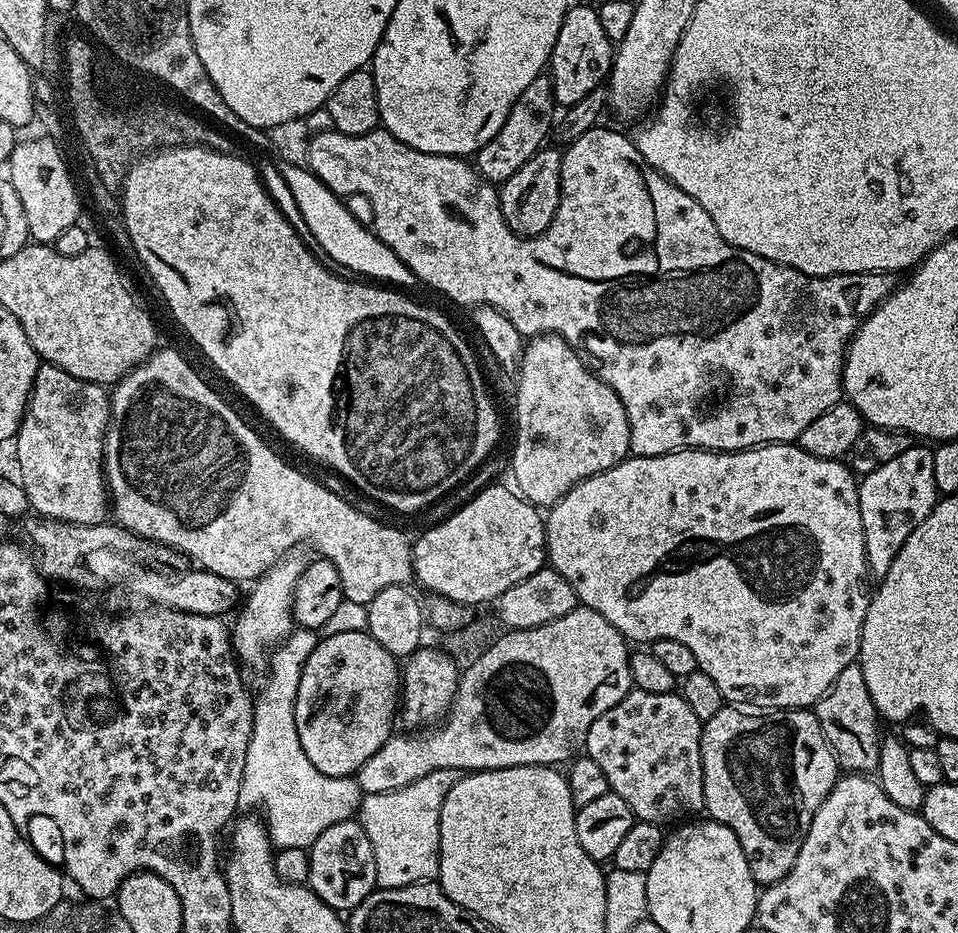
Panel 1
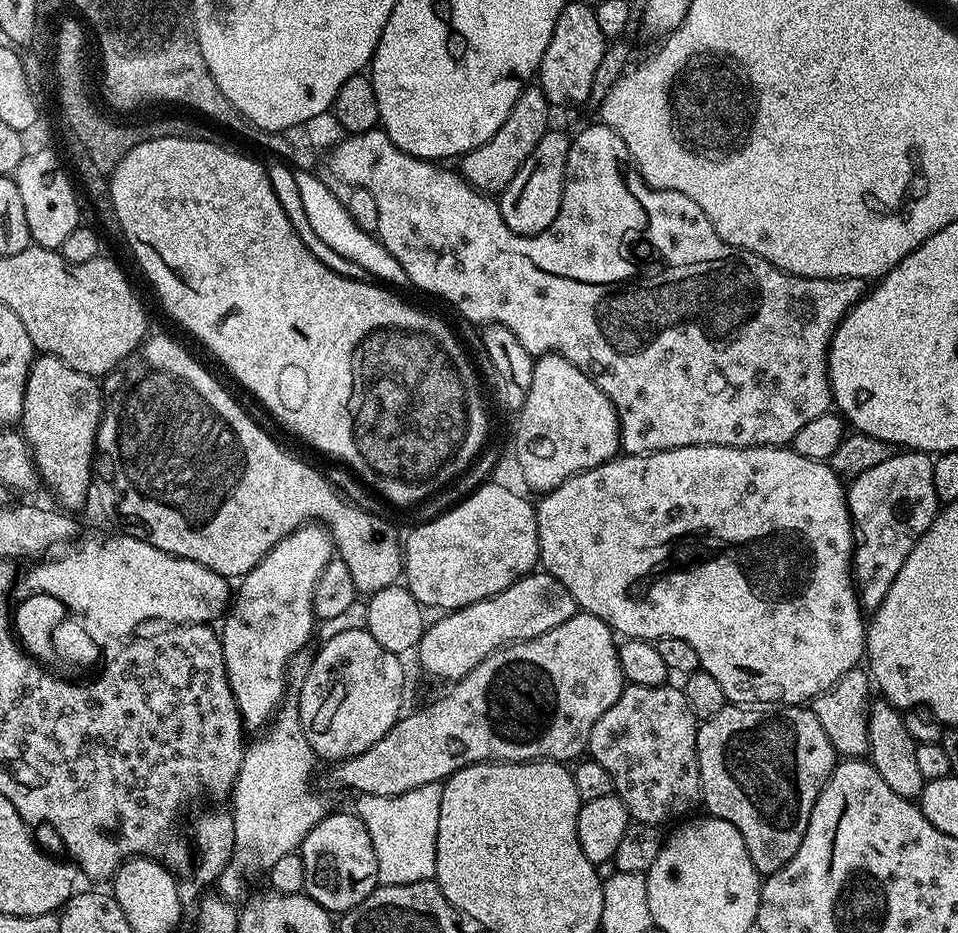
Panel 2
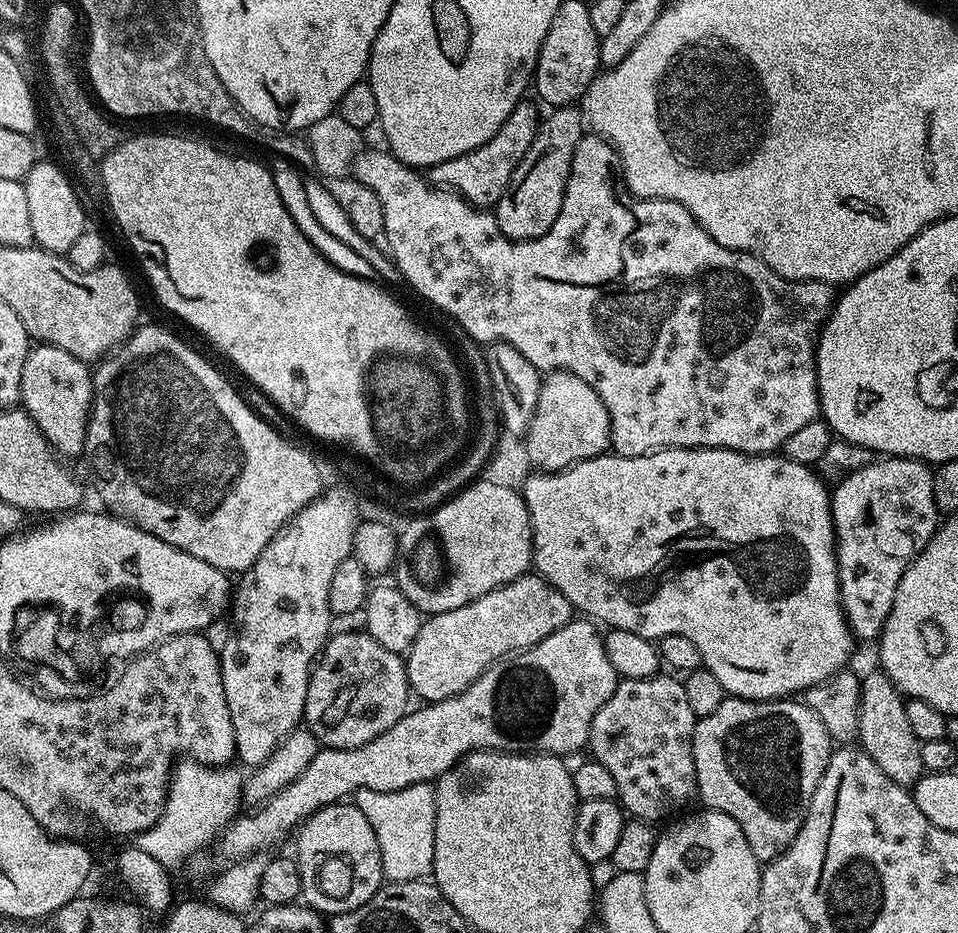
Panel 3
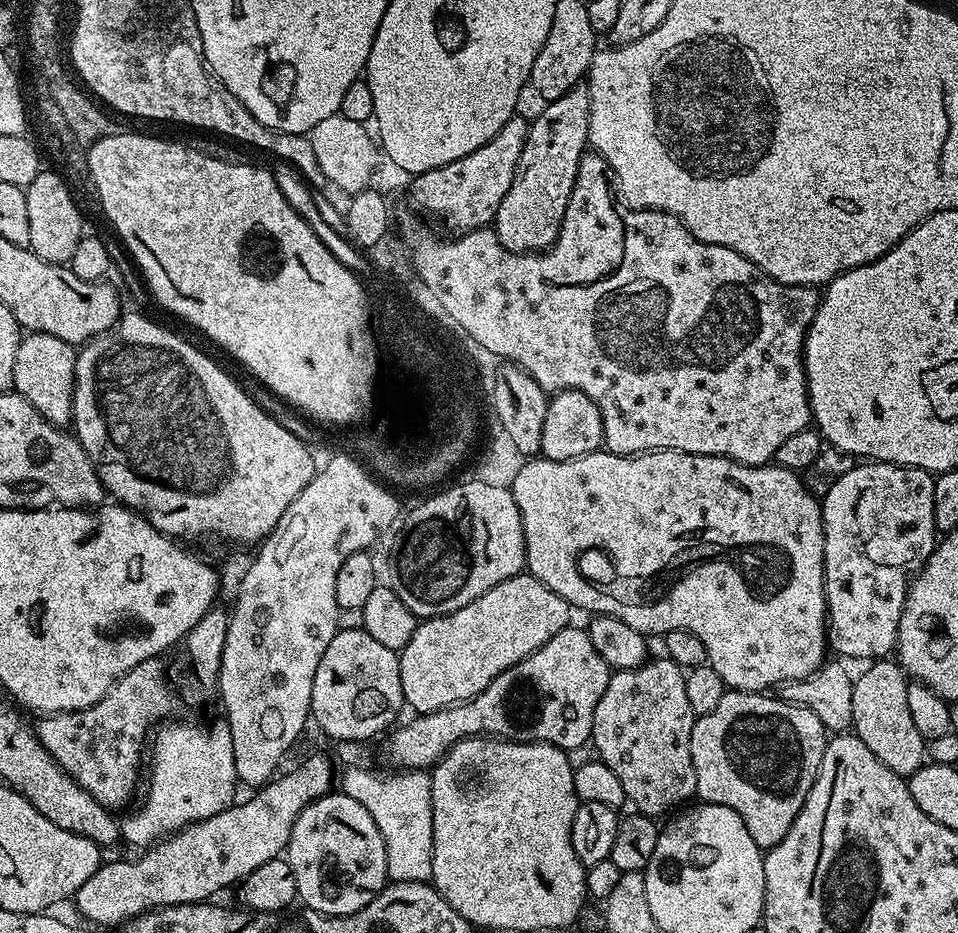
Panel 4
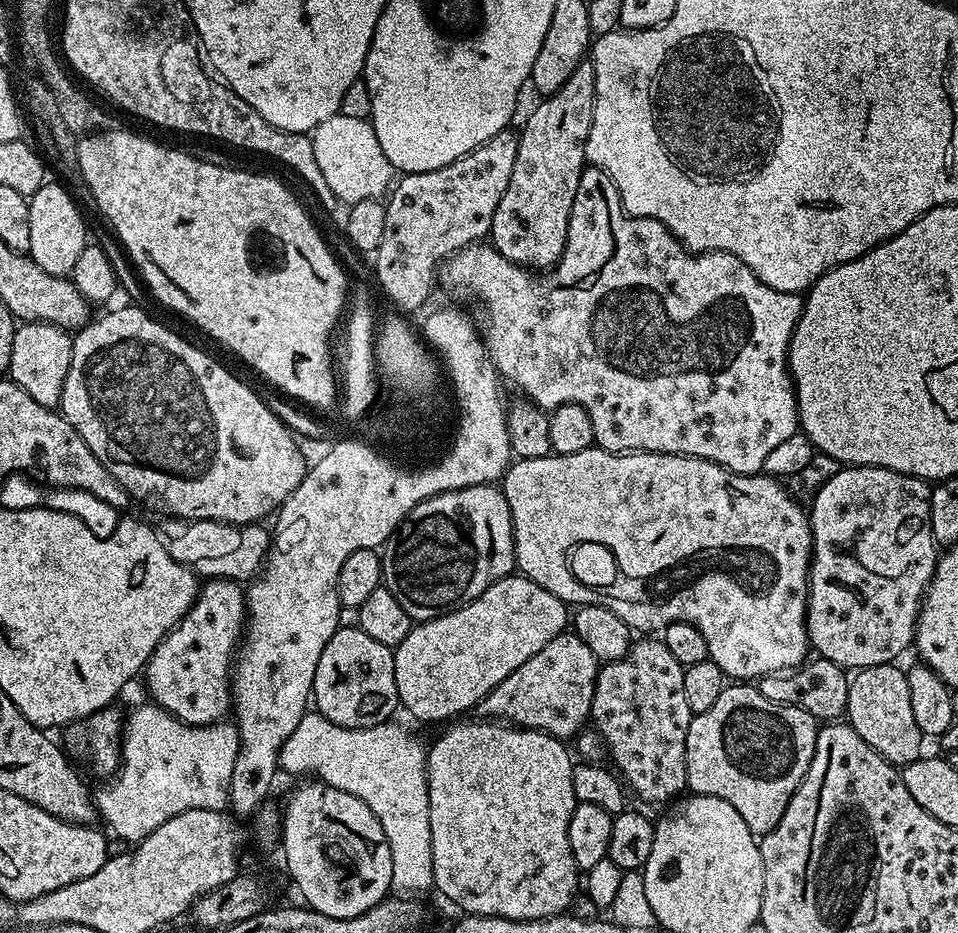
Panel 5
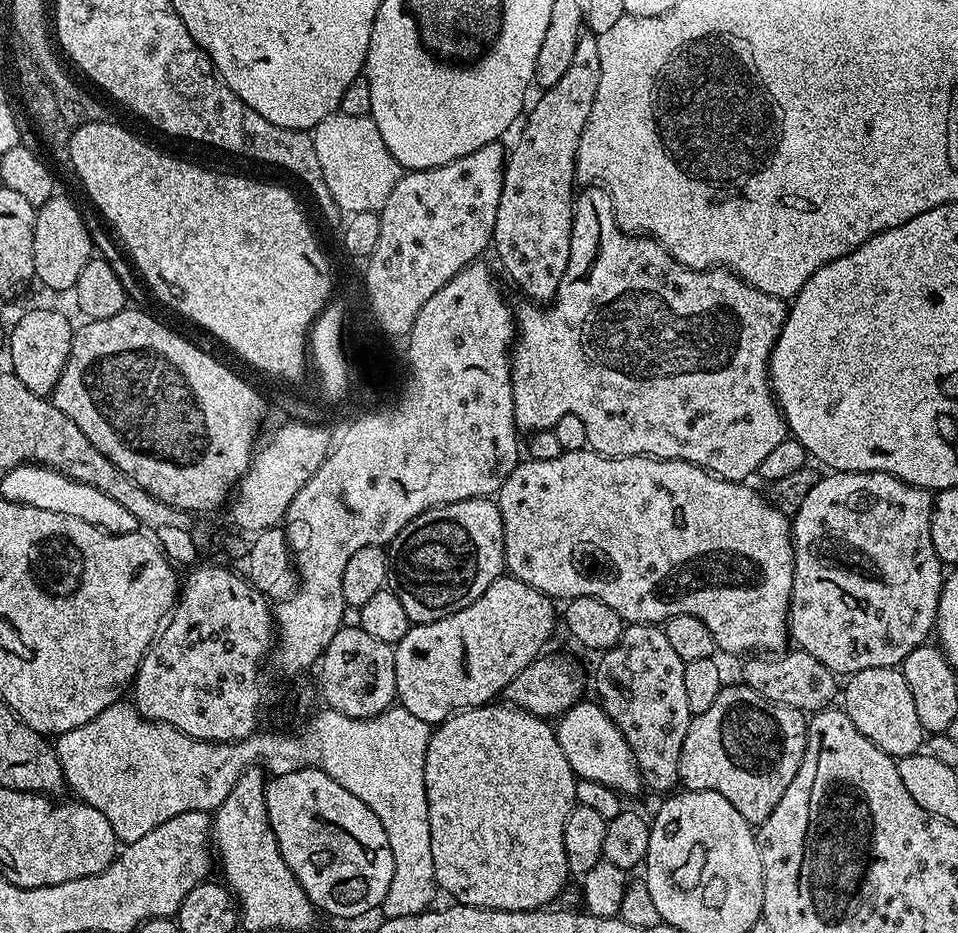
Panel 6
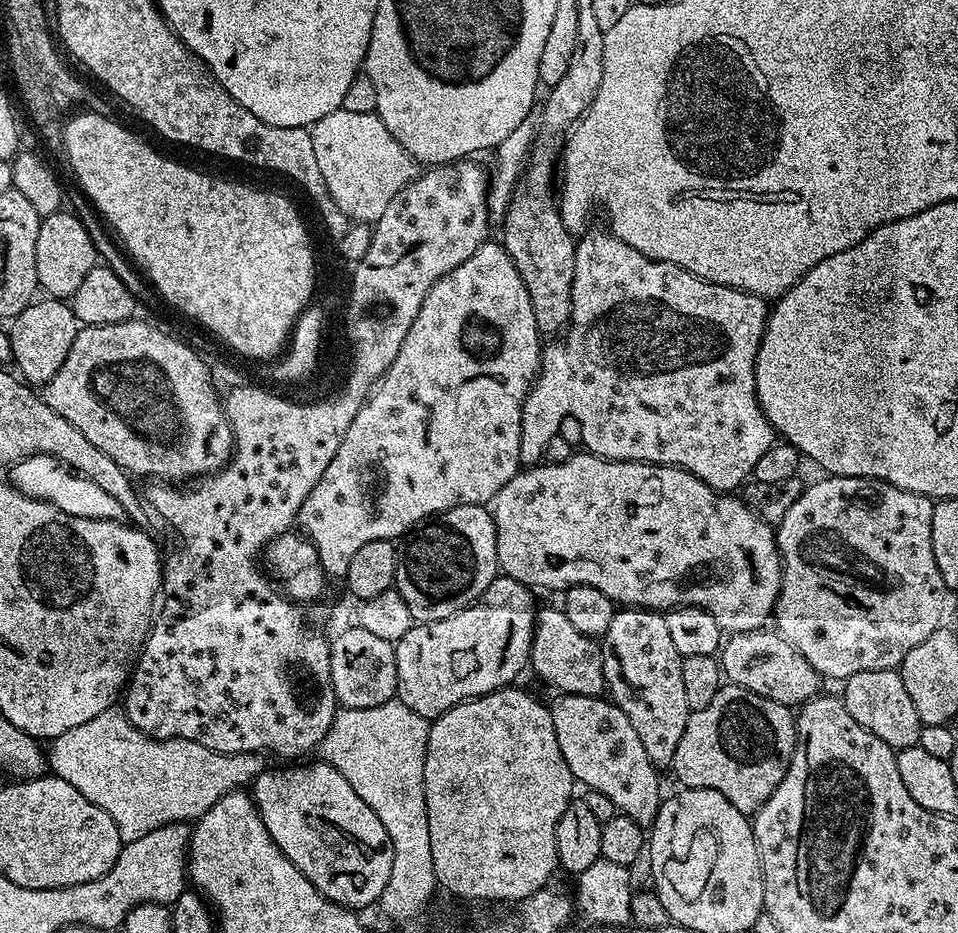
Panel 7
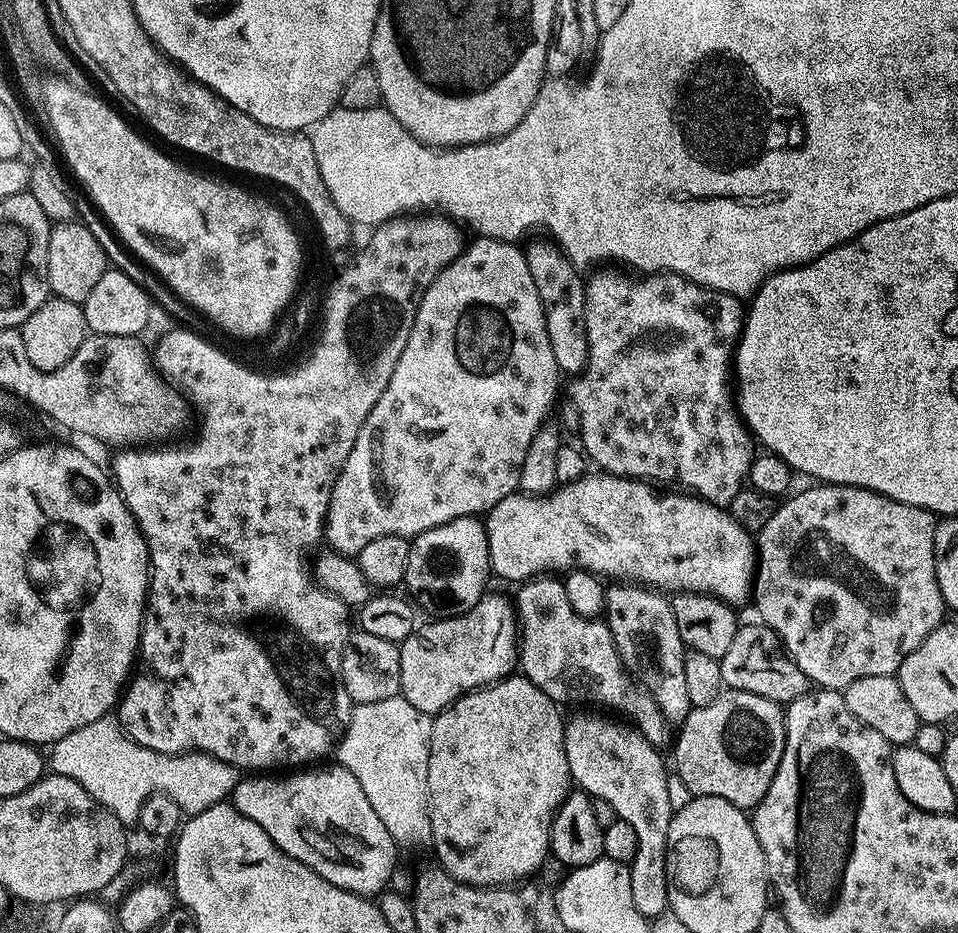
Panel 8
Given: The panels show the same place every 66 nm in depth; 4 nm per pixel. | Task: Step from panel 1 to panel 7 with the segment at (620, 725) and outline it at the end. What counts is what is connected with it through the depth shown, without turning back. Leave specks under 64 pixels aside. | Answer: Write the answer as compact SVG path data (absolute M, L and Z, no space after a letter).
M621 607L614 614L602 638L602 644L604 647L602 670L607 699L620 707L623 714L626 714L641 738L642 746L645 747L653 766L657 770L671 769L674 750L678 750L682 730L686 730L690 709L686 706L686 693L682 683L682 657L670 639L666 618L656 610Z

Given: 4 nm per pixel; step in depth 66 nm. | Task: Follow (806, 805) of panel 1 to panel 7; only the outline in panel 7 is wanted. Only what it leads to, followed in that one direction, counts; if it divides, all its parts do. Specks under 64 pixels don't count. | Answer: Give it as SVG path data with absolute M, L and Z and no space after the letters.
M725 683L710 706L689 715L678 750L674 750L671 771L683 787L718 790L730 806L754 814L786 778L795 745L796 718L789 705Z

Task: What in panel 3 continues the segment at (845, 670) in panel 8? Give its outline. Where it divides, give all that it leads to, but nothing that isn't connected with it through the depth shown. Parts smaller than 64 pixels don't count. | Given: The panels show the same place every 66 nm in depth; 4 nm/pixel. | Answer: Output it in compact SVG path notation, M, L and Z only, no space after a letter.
M907 456L880 458L850 474L831 489L840 601L848 628L857 641L875 641L879 637L886 618L890 618L890 608L894 606L894 594L898 590L898 582L902 582L902 574L936 533L938 513L934 502L932 473L933 469L923 460L910 460Z

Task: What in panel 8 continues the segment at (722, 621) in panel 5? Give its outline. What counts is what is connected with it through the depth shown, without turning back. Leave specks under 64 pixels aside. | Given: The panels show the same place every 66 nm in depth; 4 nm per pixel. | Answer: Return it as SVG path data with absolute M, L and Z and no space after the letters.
M592 470L592 473L590 472L577 476L575 480L561 483L559 485L561 488L559 486L553 487L547 494L525 494L520 490L511 492L506 498L502 498L502 502L498 502L487 512L483 525L488 535L488 563L495 575L497 572L504 580L527 582L533 578L543 577L545 574L567 574L580 569L592 572L595 576L607 578L609 581L612 579L612 582L631 582L633 585L647 586L649 589L659 590L664 594L698 592L702 596L713 596L729 606L744 604L747 600L749 603L754 592L754 577L758 572L758 548L754 543L753 533L743 528L732 517L731 511L725 510L719 504L701 500L695 494L685 494L683 491L680 491L681 493L655 492L652 489L655 487L651 483L630 476L616 476L603 470Z

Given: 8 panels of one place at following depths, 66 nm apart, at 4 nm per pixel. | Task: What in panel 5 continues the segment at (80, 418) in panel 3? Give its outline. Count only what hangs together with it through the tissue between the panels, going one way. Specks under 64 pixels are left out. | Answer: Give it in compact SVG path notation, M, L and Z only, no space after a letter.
M41 320L24 322L19 325L10 346L10 362L7 375L38 406L46 406L53 410L59 409L62 398L62 386L66 382L66 374L70 370L72 357L72 336L69 329L59 328Z

